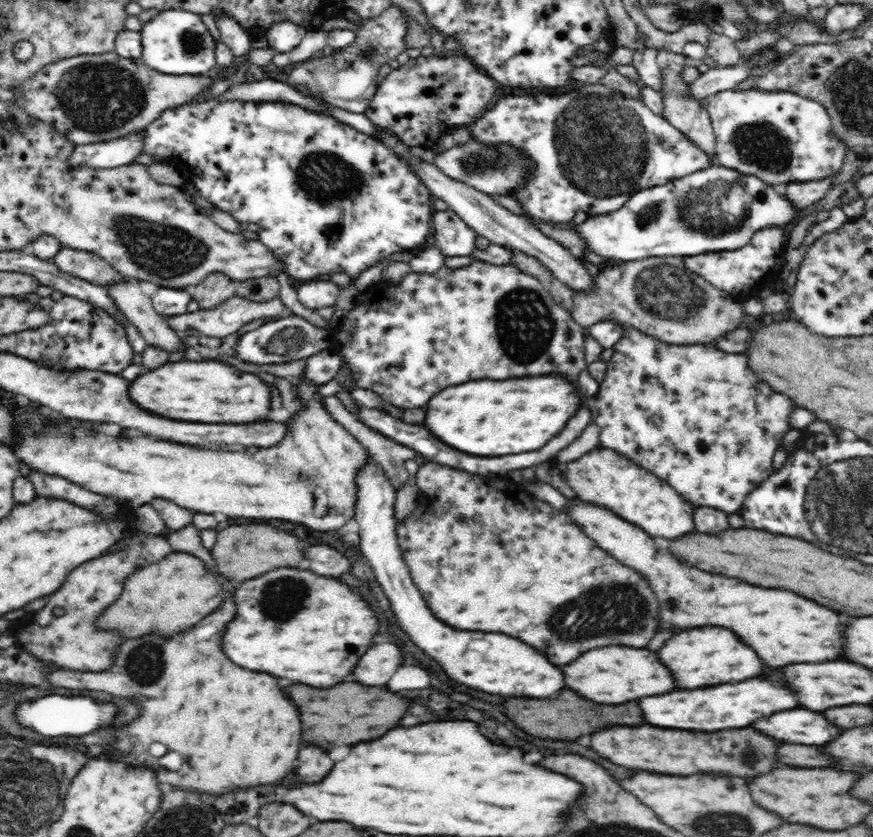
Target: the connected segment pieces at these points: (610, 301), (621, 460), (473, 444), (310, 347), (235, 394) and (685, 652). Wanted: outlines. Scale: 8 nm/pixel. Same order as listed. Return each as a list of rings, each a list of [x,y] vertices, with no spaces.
[[[644,258],[637,262],[606,265],[598,276],[592,278],[594,288],[590,292],[573,291],[572,318],[583,327],[591,327],[602,321],[614,321],[620,325],[630,325],[639,331],[662,339],[667,343],[710,344],[726,336],[726,332],[736,330],[744,318],[742,305],[734,302],[728,293],[712,285],[700,274],[686,268],[684,258]]]
[[[604,448],[590,450],[576,462],[570,462],[566,470],[568,470],[568,486],[576,490],[577,499],[589,505],[611,510],[624,520],[640,526],[652,536],[674,540],[694,530],[692,514],[696,509],[695,505],[688,502],[683,495],[679,495],[665,480],[661,480],[613,450]]]
[[[540,376],[540,378],[520,378],[520,380],[508,380],[508,382],[464,382],[458,386],[448,386],[434,394],[426,408],[424,426],[440,438],[444,444],[476,454],[476,456],[504,456],[504,454],[520,454],[520,452],[532,452],[542,448],[550,438],[554,438],[566,422],[576,414],[584,400],[576,396],[576,390],[570,382],[564,382],[564,378],[556,376]]]
[[[299,315],[267,321],[255,330],[240,334],[236,342],[236,354],[239,360],[252,364],[282,364],[290,360],[307,359],[324,350],[333,348],[329,340],[331,331],[316,327]]]
[[[187,358],[184,362],[170,362],[156,370],[140,374],[128,388],[128,396],[140,408],[186,422],[254,422],[270,420],[270,387],[256,374],[238,371],[222,362],[209,359]]]
[[[706,626],[700,630],[688,630],[684,634],[676,634],[670,638],[660,650],[658,658],[666,668],[670,668],[678,688],[700,688],[700,686],[716,686],[728,682],[742,682],[754,678],[762,670],[760,658],[748,650],[730,630],[720,630],[714,626]]]

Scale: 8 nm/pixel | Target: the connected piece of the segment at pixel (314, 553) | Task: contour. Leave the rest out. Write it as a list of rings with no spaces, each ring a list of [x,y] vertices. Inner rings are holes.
[[[328,545],[310,546],[304,556],[308,560],[308,570],[322,576],[340,576],[351,567],[351,561],[344,554]]]

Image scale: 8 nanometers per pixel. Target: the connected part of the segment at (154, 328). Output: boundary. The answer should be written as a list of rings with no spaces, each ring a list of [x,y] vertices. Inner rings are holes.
[[[137,281],[114,283],[107,289],[115,299],[116,306],[126,315],[126,320],[136,326],[148,345],[170,353],[185,349],[189,351],[180,334],[166,323],[163,315],[156,312],[151,297],[142,293]]]

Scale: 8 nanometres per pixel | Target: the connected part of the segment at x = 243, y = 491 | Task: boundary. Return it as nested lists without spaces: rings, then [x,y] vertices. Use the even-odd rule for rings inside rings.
[[[300,375],[294,386],[297,398],[306,407],[299,409],[284,422],[288,423],[288,432],[280,444],[256,450],[254,454],[248,450],[200,450],[174,442],[154,442],[150,438],[132,438],[132,442],[120,442],[120,438],[110,438],[106,434],[88,434],[88,430],[76,430],[76,434],[68,438],[69,426],[60,426],[60,430],[48,430],[48,434],[26,432],[24,442],[20,442],[20,446],[14,450],[32,470],[71,479],[81,487],[103,495],[112,495],[135,508],[160,497],[174,501],[182,508],[204,514],[222,512],[230,518],[288,520],[304,524],[312,530],[336,530],[342,528],[358,511],[358,474],[370,464],[369,452],[363,443],[358,442],[352,433],[321,406],[324,396],[317,394],[320,384],[305,382]]]

